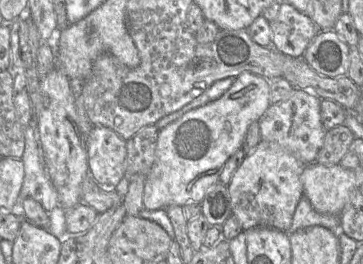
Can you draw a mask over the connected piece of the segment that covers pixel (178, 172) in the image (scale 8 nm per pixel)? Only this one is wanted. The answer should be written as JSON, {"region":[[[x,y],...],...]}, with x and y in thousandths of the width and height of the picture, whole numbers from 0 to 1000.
{"region":[[[683,269],[647,292],[639,326],[606,371],[562,402],[529,413],[485,458],[441,489],[427,614],[399,674],[394,773],[402,795],[457,792],[471,777],[507,780],[523,765],[554,769],[570,723],[595,693],[623,610],[658,564],[691,466],[713,458],[741,383],[741,307]]]}

